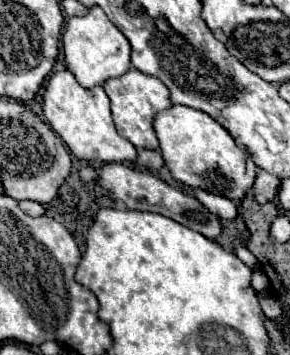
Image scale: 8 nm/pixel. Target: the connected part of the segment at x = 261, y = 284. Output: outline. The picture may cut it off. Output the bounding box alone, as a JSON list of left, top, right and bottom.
[252,268,270,292]

